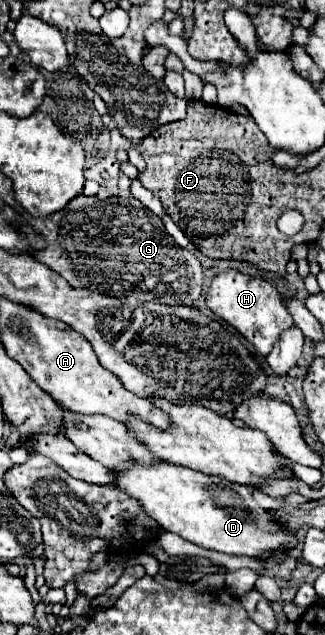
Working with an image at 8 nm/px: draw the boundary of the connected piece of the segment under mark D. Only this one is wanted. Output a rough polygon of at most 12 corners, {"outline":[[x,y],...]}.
{"outline":[[130,460],[114,486],[202,548],[264,558],[286,536],[248,486]]}

